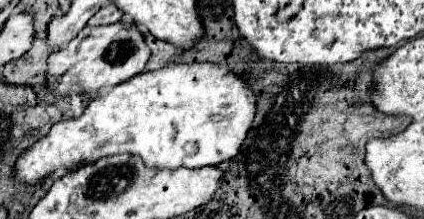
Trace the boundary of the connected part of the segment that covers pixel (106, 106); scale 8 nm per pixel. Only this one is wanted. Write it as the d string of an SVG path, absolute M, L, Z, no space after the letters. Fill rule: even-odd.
M178 63L158 71L140 73L116 87L108 93L94 97L84 113L78 119L60 121L52 127L52 131L36 141L26 153L16 161L16 179L28 185L42 183L50 179L58 167L64 171L74 171L76 163L94 163L104 155L116 153L132 153L140 155L148 167L158 169L200 169L206 165L220 165L222 161L230 161L238 155L248 129L252 127L256 113L256 93L248 87L248 81L230 71L226 65L216 63Z

